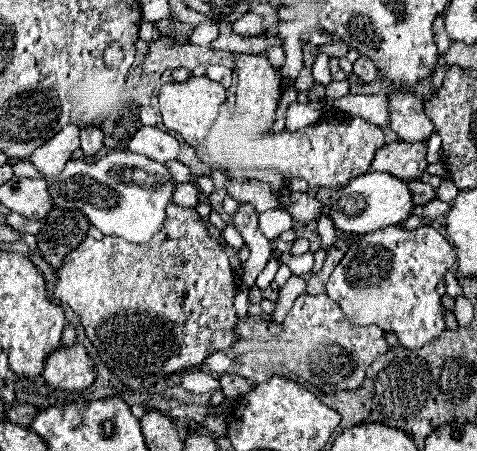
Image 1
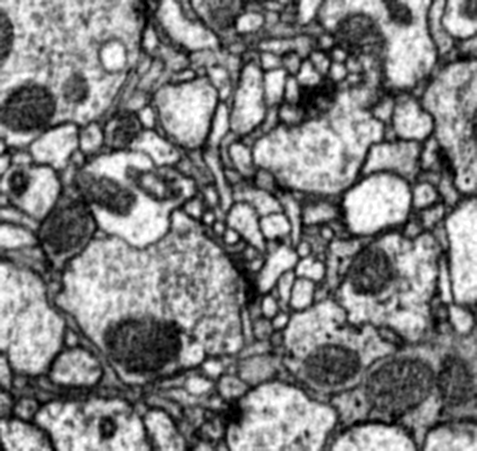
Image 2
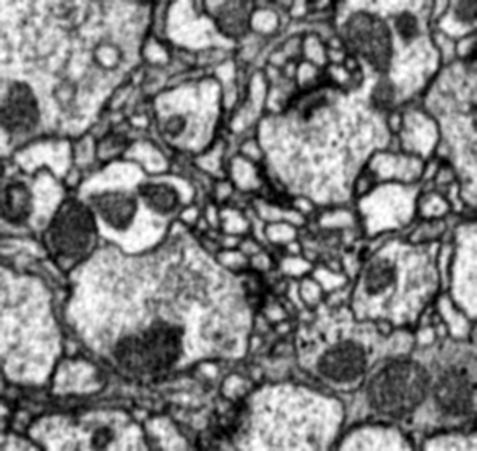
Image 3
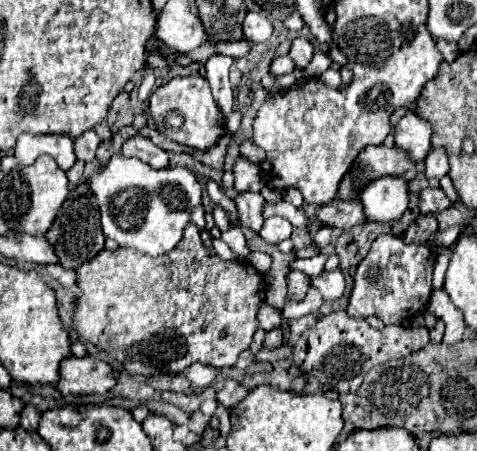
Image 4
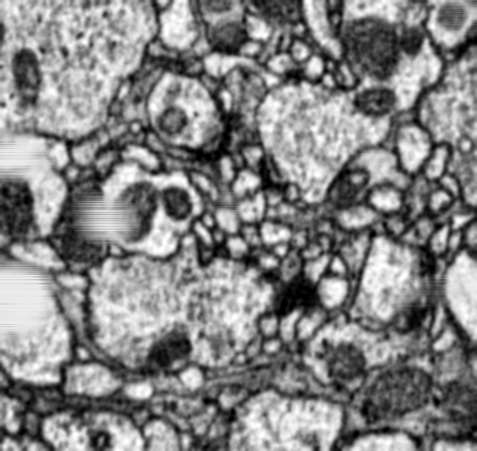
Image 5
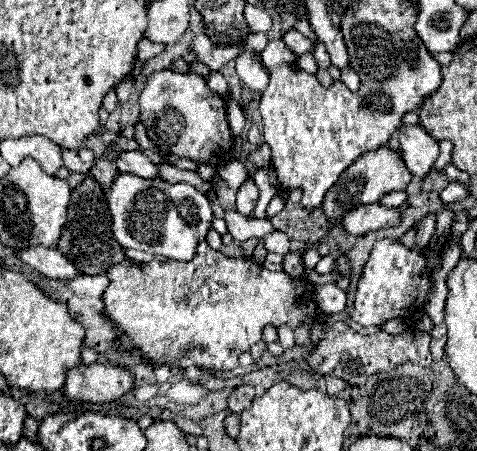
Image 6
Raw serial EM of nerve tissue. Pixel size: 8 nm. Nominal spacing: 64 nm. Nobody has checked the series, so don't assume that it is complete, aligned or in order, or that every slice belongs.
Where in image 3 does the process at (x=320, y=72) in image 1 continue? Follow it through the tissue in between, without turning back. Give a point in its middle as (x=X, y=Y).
(x=307, y=76)

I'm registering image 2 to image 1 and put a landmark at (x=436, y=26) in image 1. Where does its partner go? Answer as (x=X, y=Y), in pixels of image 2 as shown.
(x=435, y=20)

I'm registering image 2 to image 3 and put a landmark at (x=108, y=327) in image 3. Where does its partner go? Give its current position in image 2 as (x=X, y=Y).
(x=112, y=325)

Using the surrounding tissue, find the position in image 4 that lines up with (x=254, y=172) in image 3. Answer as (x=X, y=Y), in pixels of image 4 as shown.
(x=254, y=166)

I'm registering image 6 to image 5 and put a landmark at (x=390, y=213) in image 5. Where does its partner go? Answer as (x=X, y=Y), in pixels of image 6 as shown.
(x=394, y=210)

